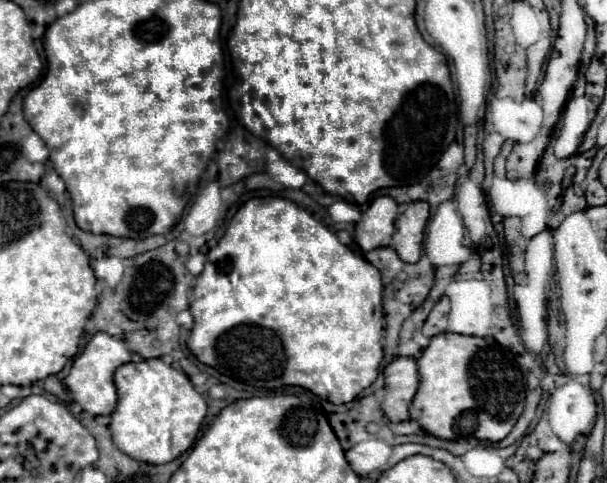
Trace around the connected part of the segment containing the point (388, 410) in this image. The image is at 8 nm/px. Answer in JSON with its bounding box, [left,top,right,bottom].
[383,357,419,421]

